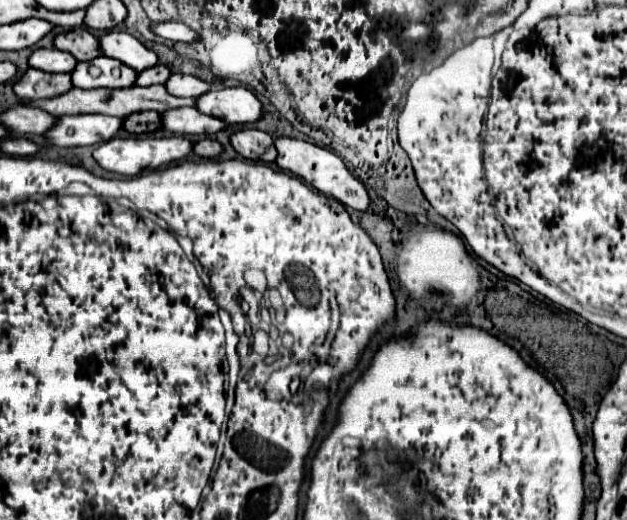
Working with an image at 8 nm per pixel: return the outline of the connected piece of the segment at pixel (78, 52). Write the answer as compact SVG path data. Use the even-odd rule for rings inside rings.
M74 28L68 32L60 32L54 38L54 48L70 52L76 60L92 60L96 56L100 56L98 50L98 40L92 32L88 32L86 28Z

